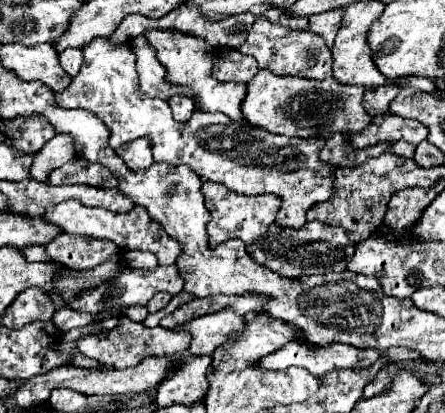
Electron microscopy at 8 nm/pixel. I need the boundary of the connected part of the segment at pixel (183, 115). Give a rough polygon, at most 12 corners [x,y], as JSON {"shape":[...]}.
{"shape":[[169,99],[173,119],[185,123],[193,113],[191,99]]}

